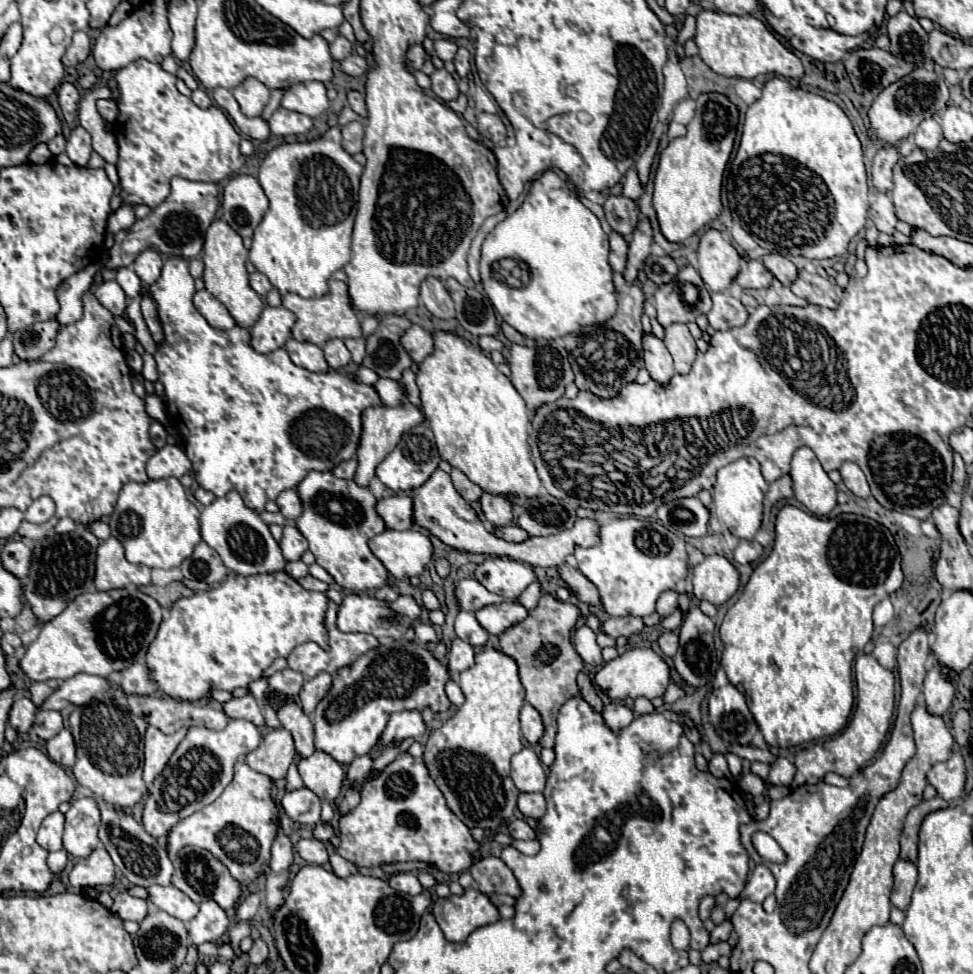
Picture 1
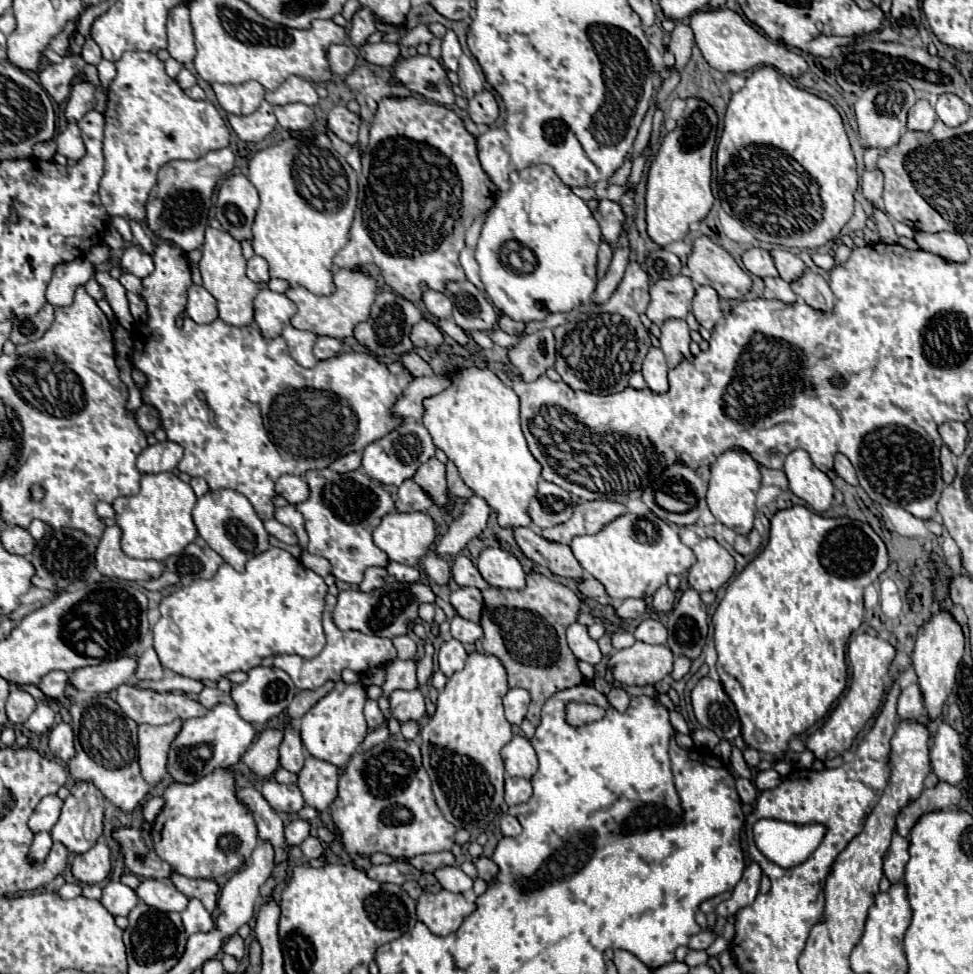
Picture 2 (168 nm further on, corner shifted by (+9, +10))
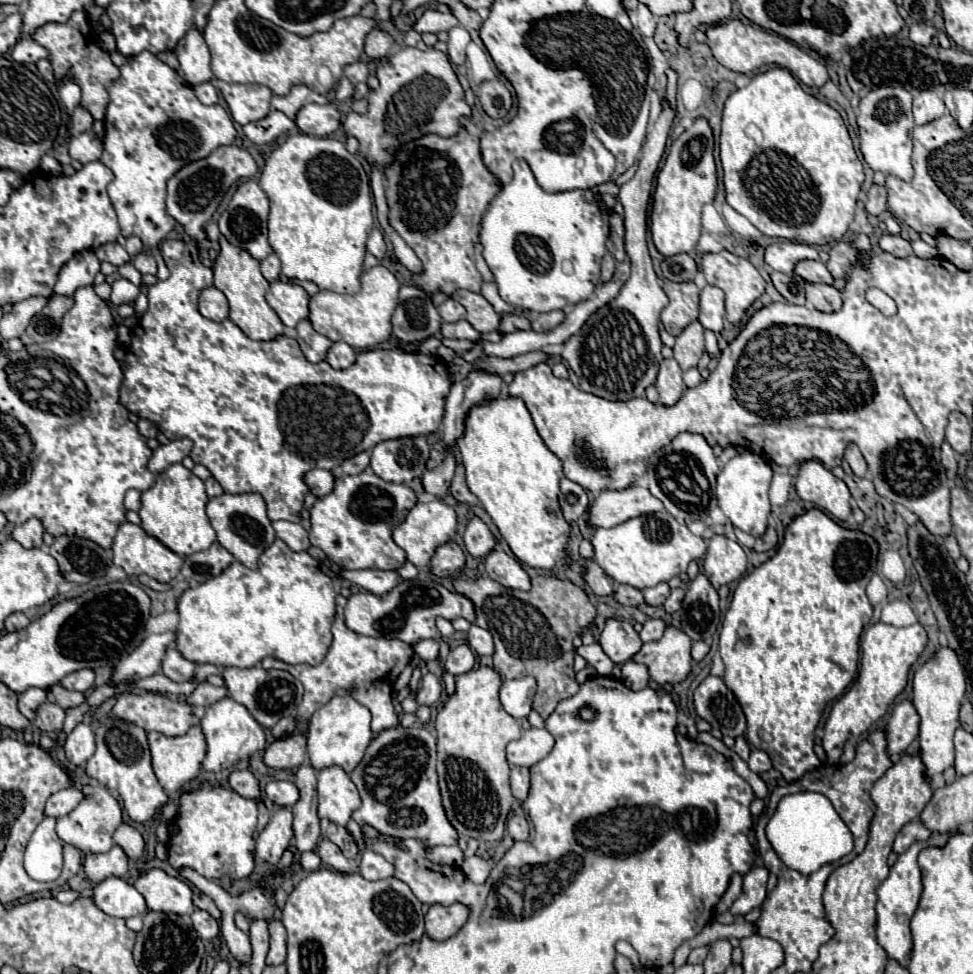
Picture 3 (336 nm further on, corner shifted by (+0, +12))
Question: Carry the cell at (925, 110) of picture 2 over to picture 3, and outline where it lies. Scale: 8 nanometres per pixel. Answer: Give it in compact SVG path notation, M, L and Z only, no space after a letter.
M922 90L914 98L912 112L914 112L916 124L926 124L926 122L932 122L934 118L940 118L946 112L946 106L938 94L934 94L932 90Z

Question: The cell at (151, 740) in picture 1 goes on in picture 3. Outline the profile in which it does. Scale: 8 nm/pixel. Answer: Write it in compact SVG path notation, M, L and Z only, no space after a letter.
M192 726L184 736L178 736L178 738L166 738L164 734L150 732L148 744L150 744L150 752L152 752L154 774L166 792L178 792L190 780L194 780L202 768L202 760L206 758L206 738L204 738L200 726Z

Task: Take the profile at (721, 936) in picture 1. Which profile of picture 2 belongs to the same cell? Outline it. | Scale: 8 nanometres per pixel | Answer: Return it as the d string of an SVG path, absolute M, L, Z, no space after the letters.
M701 930L699 934L695 934L691 940L689 940L689 948L691 950L707 950L711 944L713 944L713 940L717 938L717 934L713 932L713 930Z

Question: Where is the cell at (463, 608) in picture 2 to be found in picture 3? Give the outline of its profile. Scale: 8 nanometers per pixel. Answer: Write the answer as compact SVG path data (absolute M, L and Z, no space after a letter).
M412 580L412 582L400 582L392 592L384 596L376 596L370 592L356 592L348 598L346 610L346 626L358 634L372 636L372 638L396 638L408 644L416 644L424 638L436 638L436 618L456 620L466 618L474 622L474 604L468 598L462 598L462 594L454 594L446 590L436 580Z

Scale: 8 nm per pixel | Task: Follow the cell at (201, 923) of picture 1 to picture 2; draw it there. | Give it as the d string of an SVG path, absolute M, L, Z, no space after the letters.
M191 898L185 912L181 912L183 918L183 926L187 934L195 934L195 932L207 932L213 928L213 918L211 914L205 910L205 906L201 904L201 900Z

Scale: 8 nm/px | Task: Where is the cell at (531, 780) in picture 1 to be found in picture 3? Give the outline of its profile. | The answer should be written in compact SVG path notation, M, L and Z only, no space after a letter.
M530 728L522 734L520 740L514 740L506 746L506 758L510 766L534 766L542 760L554 746L554 738L544 728Z

